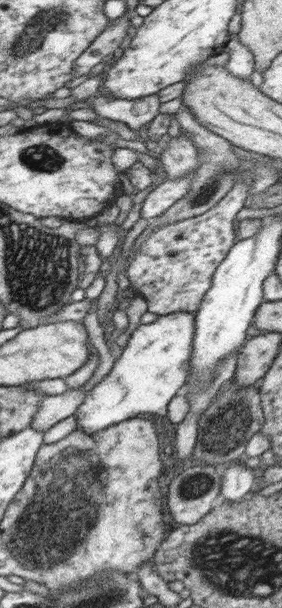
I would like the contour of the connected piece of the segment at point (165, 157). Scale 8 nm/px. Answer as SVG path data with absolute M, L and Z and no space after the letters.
M185 132L181 133L178 139L172 138L166 149L160 150L163 170L167 176L166 178L170 180L183 178L189 172L195 172L199 165L197 148Z

